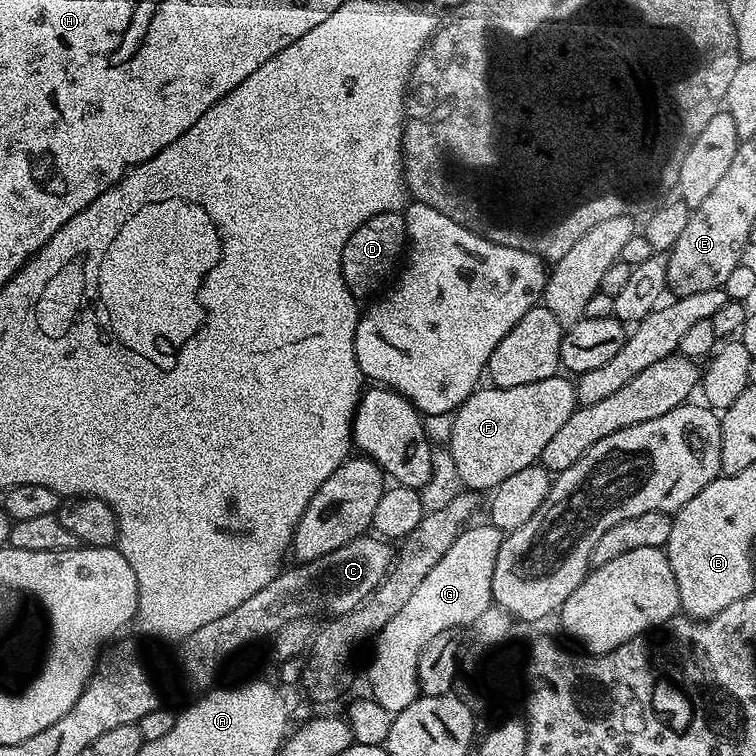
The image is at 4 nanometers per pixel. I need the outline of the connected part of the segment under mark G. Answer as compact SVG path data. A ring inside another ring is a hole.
M476 522L465 528L458 538L454 538L454 546L438 558L438 566L422 578L418 590L414 590L406 606L402 606L402 610L398 610L398 614L382 626L371 645L367 692L371 700L382 706L382 710L395 714L406 710L410 702L418 699L418 688L413 681L416 680L416 663L421 652L448 634L443 632L460 628L463 624L472 626L482 612L494 604L494 562L498 562L498 550L504 538L505 533L487 522Z

